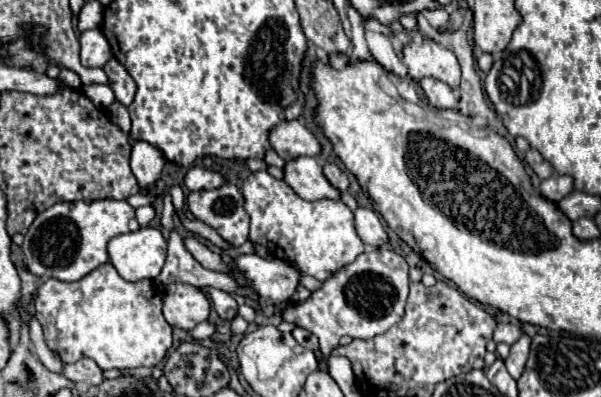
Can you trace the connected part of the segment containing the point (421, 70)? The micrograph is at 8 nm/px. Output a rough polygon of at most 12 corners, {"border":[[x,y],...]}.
{"border":[[428,37],[408,43],[402,61],[414,79],[460,85],[456,55]]}

